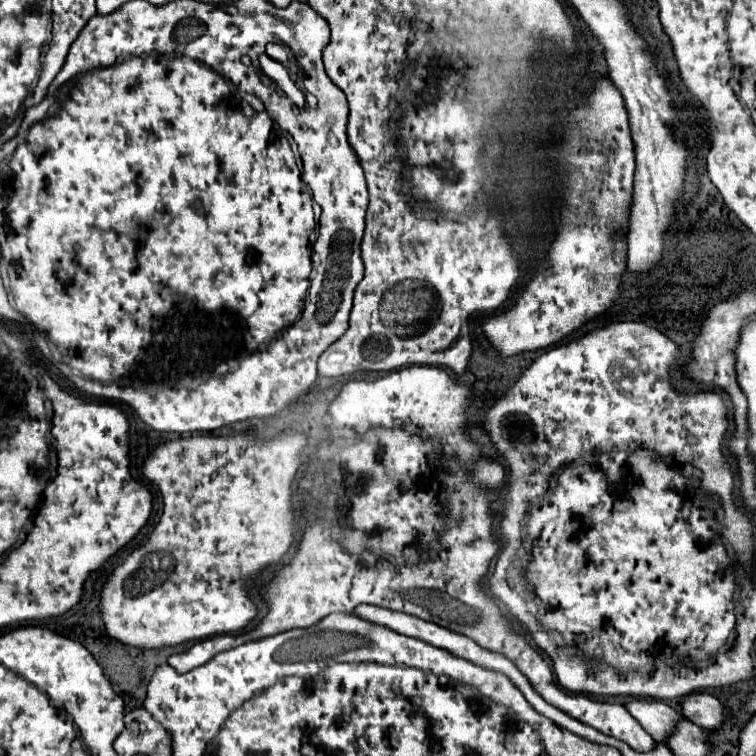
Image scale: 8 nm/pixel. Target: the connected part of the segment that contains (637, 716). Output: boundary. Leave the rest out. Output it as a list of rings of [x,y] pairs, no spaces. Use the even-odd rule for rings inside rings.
[[[634,698],[626,704],[626,710],[642,728],[656,740],[664,742],[668,734],[674,730],[676,722],[682,718],[674,708],[670,708],[662,700],[646,700],[646,698]]]

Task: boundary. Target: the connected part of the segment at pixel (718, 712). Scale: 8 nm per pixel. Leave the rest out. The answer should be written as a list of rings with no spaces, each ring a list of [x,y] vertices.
[[[694,692],[682,700],[682,716],[700,728],[714,730],[724,722],[724,706],[710,694]]]

